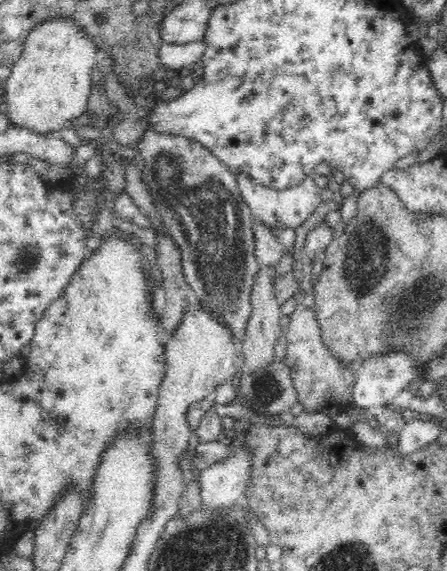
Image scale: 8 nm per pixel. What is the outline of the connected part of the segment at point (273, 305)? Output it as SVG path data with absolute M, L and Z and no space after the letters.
M260 268L251 301L253 312L247 323L247 328L244 331L245 336L241 342L241 352L244 355L244 364L241 367L242 374L260 370L260 368L264 368L266 364L270 364L272 360L275 360L274 351L276 350L276 346L279 344L279 339L285 336L279 324L283 316L281 314L281 305L275 297L276 280L278 280L276 268Z

